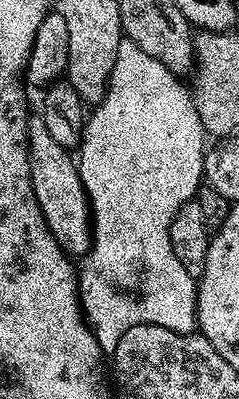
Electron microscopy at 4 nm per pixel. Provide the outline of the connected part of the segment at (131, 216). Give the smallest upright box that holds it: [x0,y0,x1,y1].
[77,38,207,354]

